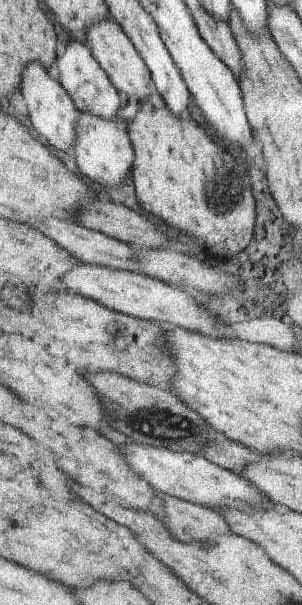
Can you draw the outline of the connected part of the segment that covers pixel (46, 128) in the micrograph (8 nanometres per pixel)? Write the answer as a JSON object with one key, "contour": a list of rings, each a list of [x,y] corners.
{"contour":[[[33,63],[29,71],[25,71],[25,83],[21,93],[28,108],[30,124],[53,147],[61,151],[69,151],[77,141],[77,117],[79,112],[76,103],[63,85],[60,79],[54,79],[49,75],[47,67],[41,63]]]}

